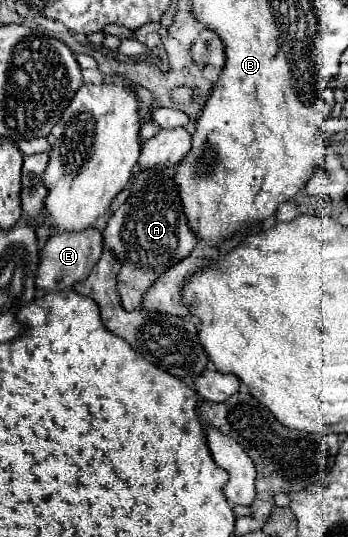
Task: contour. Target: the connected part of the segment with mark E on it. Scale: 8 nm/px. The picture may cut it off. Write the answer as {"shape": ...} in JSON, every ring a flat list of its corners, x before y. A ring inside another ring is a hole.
{"shape":[[85,229,85,233,55,233,47,241,37,271,37,287,45,291,71,289,73,283,83,281,97,265,103,251,103,235,99,229]]}

